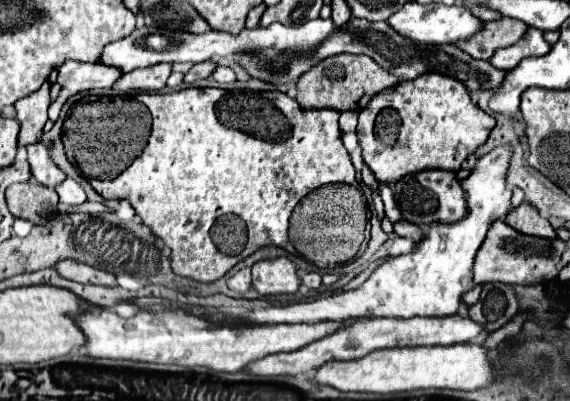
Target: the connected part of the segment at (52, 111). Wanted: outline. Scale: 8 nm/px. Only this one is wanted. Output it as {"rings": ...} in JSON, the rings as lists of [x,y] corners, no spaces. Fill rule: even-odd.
{"rings":[[[65,62],[59,70],[57,82],[61,84],[61,94],[55,102],[51,102],[48,109],[49,120],[59,117],[61,106],[67,102],[69,96],[75,96],[77,92],[89,90],[89,88],[111,88],[123,72],[115,66],[103,66],[103,64],[85,64],[85,62]]]}

